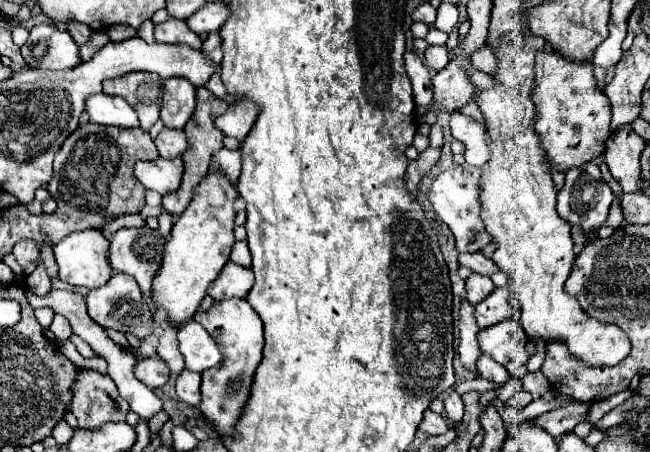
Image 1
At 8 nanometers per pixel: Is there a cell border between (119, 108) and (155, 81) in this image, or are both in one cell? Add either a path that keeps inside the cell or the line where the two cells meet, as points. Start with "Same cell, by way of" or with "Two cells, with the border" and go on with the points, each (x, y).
Two cells, with the border (102, 93), (124, 98), (137, 113), (140, 127)

